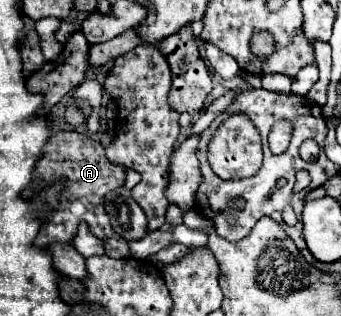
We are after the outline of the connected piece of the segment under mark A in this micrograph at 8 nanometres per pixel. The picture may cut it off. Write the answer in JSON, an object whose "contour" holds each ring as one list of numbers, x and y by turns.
{"contour":[[55,132,47,146,43,148,43,156,37,164,35,178,49,180,49,178,67,178,67,186,61,196,61,204,57,210,45,216,41,232,39,232,39,246,47,246,53,242,73,242,77,228,81,222,85,222,97,238,103,240,107,256,111,258,127,258,129,256,129,242,125,242,109,222,109,216,105,214,105,196,111,190,117,190,125,184,127,168,109,162,105,156,105,150,95,138,89,138,79,132]]}

